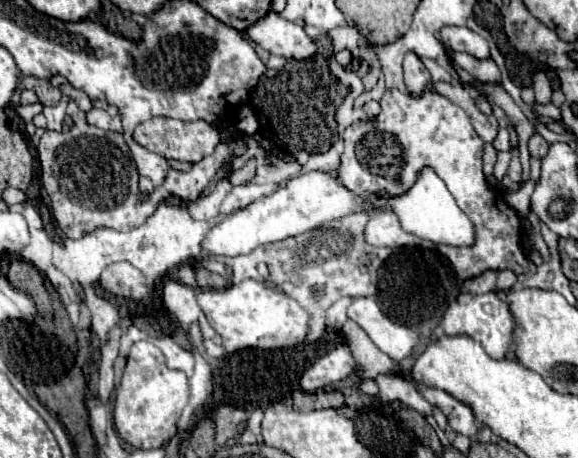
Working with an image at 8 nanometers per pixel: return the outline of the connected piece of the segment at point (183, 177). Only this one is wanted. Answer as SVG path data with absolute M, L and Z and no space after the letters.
M69 101L67 113L73 117L73 127L67 133L45 131L37 145L37 153L41 161L41 181L47 189L47 195L51 197L53 215L69 239L81 239L85 233L91 233L99 227L139 227L155 213L157 205L171 195L185 201L197 199L209 185L209 181L215 179L217 171L223 169L223 165L231 159L231 155L241 155L245 147L243 139L219 143L217 149L209 157L195 163L191 171L181 173L169 169L163 185L155 193L151 193L147 201L141 203L137 189L137 165L131 157L127 143L123 141L123 135L89 125L85 113L75 105L75 101Z

